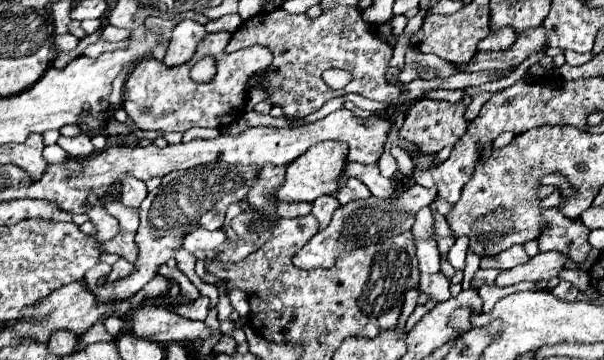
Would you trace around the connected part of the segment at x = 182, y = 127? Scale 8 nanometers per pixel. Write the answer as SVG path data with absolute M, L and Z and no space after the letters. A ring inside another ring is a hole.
M208 33L200 45L196 55L180 65L166 67L154 57L138 63L134 71L126 79L124 87L124 109L128 117L136 123L138 129L144 131L188 131L192 127L228 127L244 115L246 105L246 85L254 73L264 71L272 63L272 53L266 47L252 45L248 49L240 49L236 53L226 53L226 45L230 41L230 33ZM204 57L212 57L216 63L216 75L208 83L198 83L190 77L190 69Z

